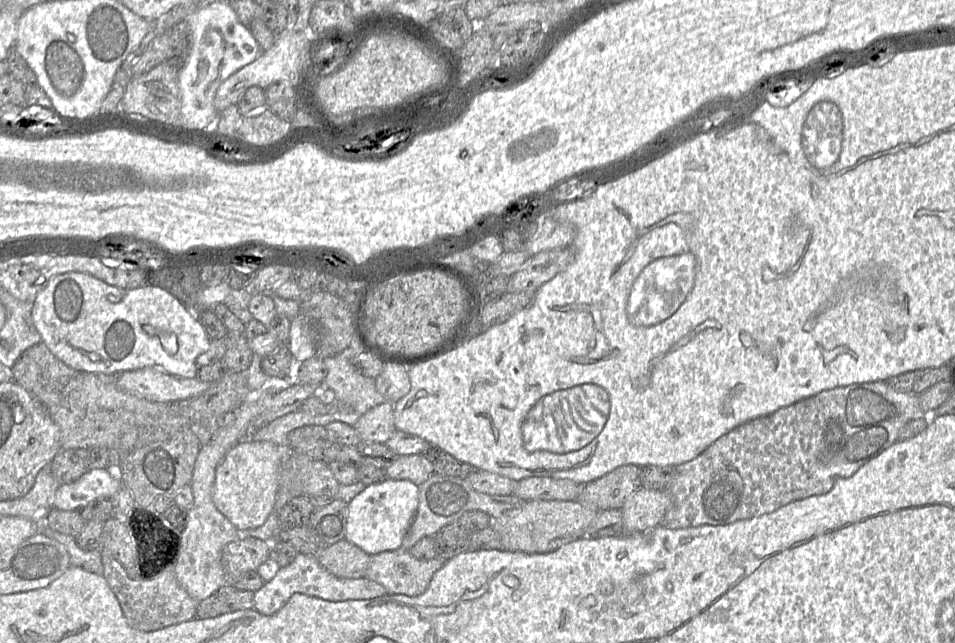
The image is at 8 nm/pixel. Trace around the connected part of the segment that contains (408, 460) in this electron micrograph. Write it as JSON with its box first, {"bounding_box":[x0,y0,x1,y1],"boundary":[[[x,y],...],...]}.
{"bounding_box":[384,454,434,486],"boundary":[[[411,454],[397,456],[384,473],[386,478],[409,480],[420,486],[434,473],[434,468],[423,454]]]}

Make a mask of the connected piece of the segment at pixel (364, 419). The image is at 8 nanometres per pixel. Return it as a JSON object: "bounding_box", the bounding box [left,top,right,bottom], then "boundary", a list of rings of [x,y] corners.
{"bounding_box":[354,401,397,444],"boundary":[[[385,401],[362,415],[354,428],[362,441],[385,444],[397,431],[393,403]]]}

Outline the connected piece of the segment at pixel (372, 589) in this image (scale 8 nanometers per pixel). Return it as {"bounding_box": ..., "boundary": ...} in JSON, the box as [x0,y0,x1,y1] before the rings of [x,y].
{"bounding_box":[253,553,387,615],"boundary":[[[298,553],[288,566],[281,567],[277,574],[253,595],[254,608],[263,615],[277,613],[294,594],[305,594],[327,601],[366,600],[377,598],[387,593],[379,583],[360,577],[355,579],[339,578],[321,566],[316,557]]]}

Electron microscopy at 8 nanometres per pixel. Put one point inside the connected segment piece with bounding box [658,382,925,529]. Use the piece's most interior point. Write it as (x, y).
(800, 450)

